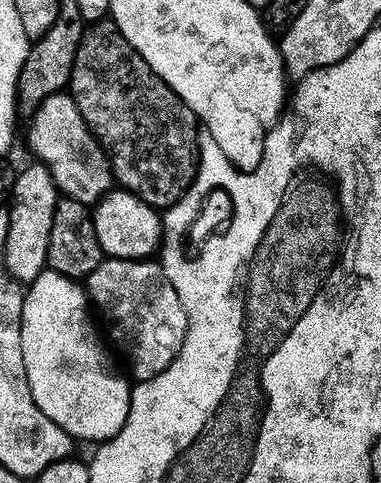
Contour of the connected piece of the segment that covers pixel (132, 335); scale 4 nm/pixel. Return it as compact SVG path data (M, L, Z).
M106 257L85 278L84 288L95 310L102 309L104 316L110 320L110 337L130 356L130 369L135 378L145 379L160 375L160 371L170 364L184 343L184 335L188 327L188 319L184 307L180 303L180 295L176 295L176 287L168 283L161 264L154 259L133 261L119 257Z

